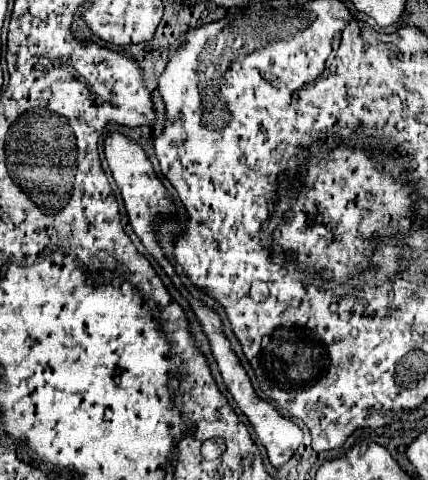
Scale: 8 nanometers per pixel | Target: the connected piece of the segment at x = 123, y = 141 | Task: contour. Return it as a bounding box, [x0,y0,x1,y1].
[105,133,175,279]

